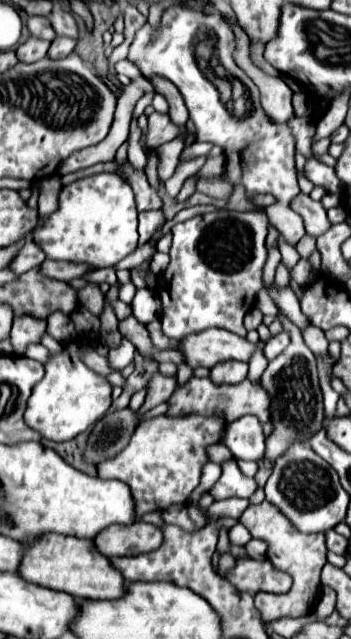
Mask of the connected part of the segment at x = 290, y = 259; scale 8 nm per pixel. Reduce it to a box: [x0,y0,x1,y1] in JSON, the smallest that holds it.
[279,237,301,271]

